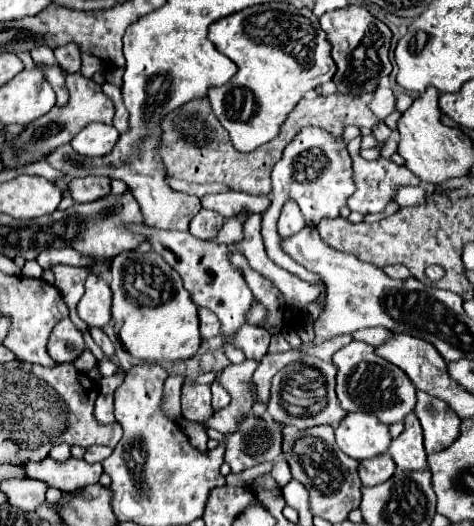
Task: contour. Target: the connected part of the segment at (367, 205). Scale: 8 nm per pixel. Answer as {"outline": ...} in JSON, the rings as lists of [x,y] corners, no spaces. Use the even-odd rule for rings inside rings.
{"outline":[[[348,143],[348,151],[353,161],[354,182],[358,185],[358,191],[348,199],[348,207],[350,211],[358,211],[362,215],[366,213],[380,213],[384,211],[384,207],[394,201],[394,193],[396,189],[402,186],[416,186],[419,183],[419,178],[416,177],[405,165],[397,165],[392,163],[390,159],[376,159],[373,161],[366,161],[358,155],[358,147],[350,149],[352,143]]]}

